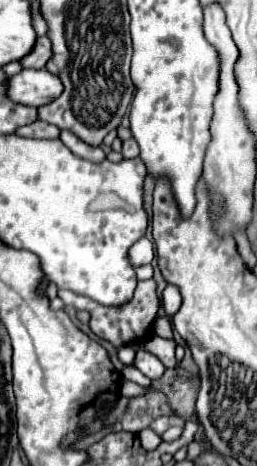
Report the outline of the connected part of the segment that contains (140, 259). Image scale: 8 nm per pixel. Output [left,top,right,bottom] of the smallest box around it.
[130,238,154,268]

